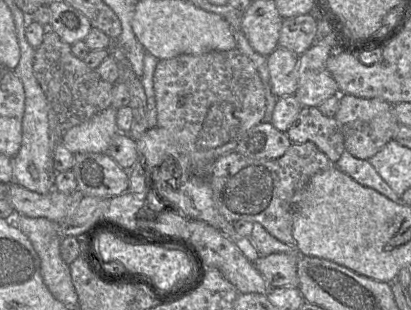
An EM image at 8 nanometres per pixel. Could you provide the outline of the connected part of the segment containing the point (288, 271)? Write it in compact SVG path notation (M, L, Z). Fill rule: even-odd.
M274 253L260 256L254 267L271 288L297 287L297 263L299 253Z

